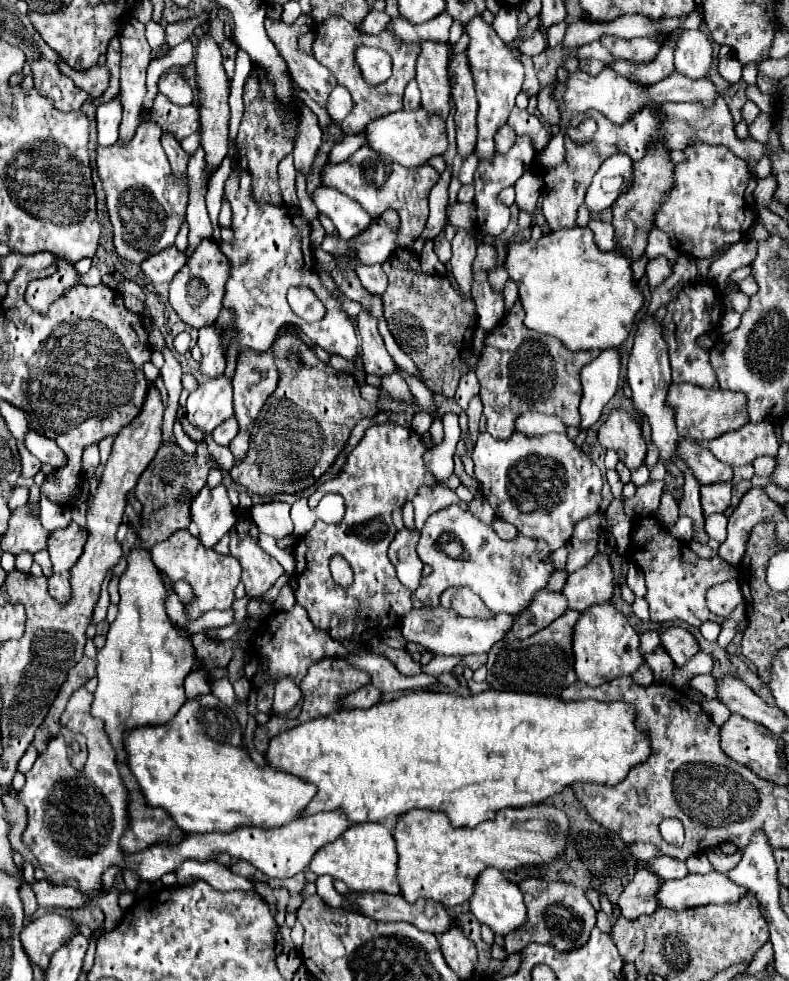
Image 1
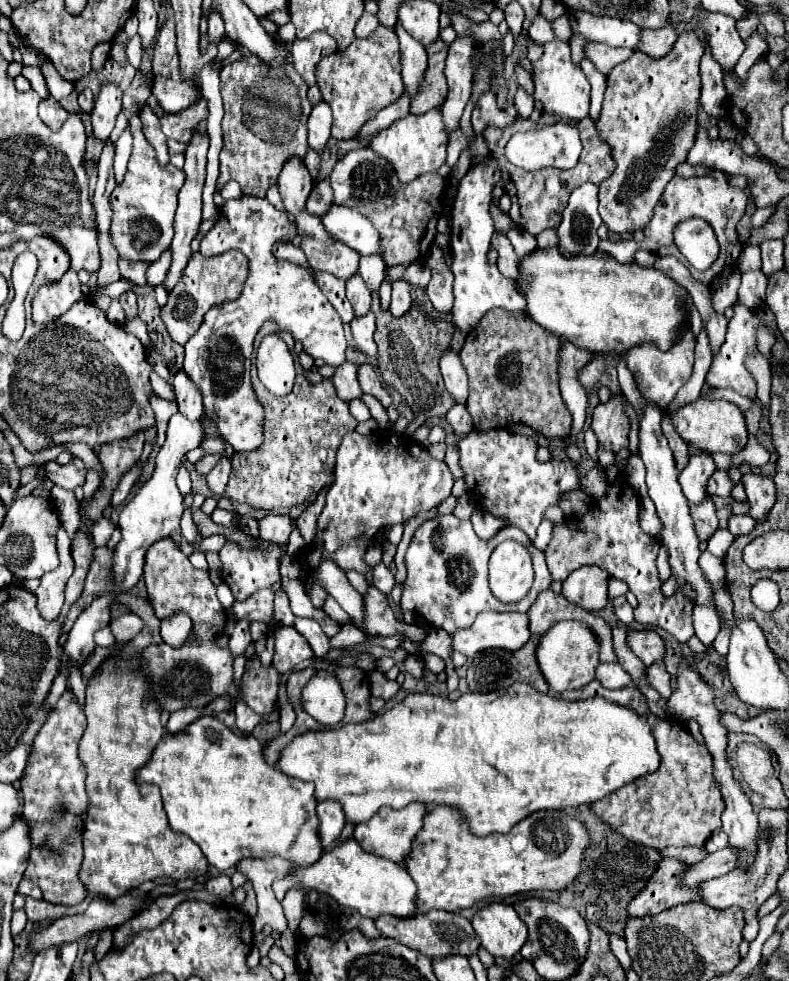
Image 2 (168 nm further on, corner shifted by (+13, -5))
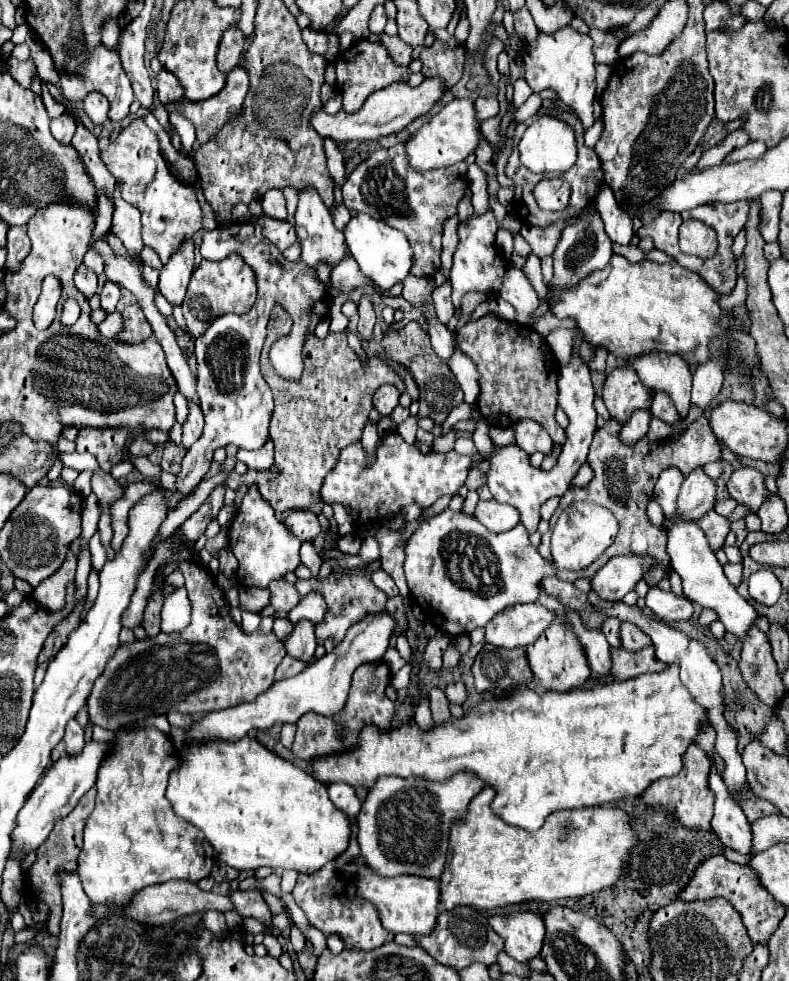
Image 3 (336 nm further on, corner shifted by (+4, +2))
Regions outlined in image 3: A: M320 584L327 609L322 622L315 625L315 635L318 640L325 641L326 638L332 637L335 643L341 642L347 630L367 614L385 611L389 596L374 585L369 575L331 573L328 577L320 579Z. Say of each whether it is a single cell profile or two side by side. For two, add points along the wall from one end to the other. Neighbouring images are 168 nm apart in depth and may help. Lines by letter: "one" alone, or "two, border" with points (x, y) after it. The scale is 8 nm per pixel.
A: one

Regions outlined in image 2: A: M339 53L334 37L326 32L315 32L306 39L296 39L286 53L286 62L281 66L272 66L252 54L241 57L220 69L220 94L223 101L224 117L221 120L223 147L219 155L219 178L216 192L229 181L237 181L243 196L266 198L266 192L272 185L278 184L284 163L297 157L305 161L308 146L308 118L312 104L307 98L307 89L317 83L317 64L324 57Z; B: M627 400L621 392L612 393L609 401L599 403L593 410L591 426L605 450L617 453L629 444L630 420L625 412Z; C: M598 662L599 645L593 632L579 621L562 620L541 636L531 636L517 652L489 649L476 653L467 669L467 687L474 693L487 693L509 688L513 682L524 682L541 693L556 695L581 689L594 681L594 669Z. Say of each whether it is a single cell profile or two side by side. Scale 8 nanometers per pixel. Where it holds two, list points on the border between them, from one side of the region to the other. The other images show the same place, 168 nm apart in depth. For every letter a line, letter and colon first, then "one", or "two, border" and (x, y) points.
A: two, border (289, 50), (294, 69), (310, 85)
B: one
C: two, border (540, 636), (535, 647), (535, 658), (537, 668), (549, 692)

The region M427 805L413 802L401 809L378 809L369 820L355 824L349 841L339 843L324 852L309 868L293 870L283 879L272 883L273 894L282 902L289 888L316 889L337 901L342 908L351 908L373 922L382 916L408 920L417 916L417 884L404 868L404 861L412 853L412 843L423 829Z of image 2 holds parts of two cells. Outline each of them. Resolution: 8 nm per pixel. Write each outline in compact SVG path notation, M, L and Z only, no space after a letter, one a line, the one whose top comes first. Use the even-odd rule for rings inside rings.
M413 802L401 809L384 807L378 809L369 820L355 824L353 840L357 841L366 853L393 861L394 864L404 866L412 853L412 843L423 829L424 817L427 816L427 805Z
M353 838L339 843L328 852L324 852L319 861L309 868L293 870L283 879L272 883L273 894L282 902L289 888L316 889L337 901L342 908L351 908L361 916L373 922L382 916L391 916L398 920L408 920L417 916L418 890L417 884L409 876L404 866L394 864L393 861L373 856L361 848Z

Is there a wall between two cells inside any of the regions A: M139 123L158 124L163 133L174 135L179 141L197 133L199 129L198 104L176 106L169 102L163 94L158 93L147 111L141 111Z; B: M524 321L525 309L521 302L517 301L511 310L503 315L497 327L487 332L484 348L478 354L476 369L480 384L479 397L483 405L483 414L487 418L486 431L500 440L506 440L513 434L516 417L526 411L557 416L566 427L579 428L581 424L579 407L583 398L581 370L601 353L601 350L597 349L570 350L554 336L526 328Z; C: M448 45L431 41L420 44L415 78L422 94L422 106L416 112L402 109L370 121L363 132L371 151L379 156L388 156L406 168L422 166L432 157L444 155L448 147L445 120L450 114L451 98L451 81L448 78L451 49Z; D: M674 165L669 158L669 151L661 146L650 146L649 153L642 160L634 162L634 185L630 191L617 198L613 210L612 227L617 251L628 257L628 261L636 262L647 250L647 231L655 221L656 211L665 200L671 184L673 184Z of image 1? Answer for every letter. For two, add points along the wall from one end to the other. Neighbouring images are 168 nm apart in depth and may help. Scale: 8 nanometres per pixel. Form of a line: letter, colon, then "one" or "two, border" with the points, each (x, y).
A: one
B: one
C: two, border (422, 107), (428, 116), (438, 116), (444, 121)
D: one

